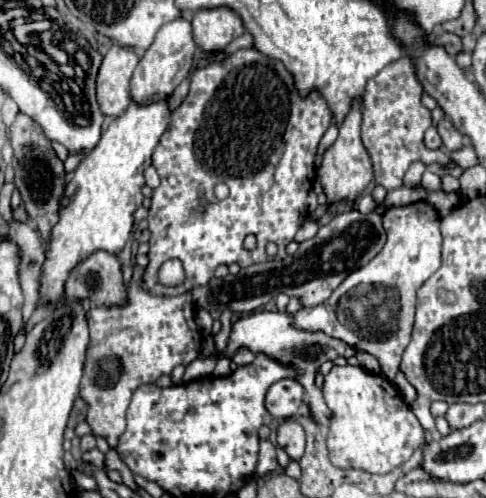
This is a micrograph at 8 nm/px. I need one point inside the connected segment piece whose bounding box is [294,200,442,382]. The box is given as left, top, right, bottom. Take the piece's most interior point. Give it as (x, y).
(381, 295)

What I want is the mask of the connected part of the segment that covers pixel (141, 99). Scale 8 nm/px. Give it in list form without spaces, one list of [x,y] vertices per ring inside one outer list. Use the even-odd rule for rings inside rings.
[[[184,16],[164,24],[160,32],[156,34],[156,40],[152,46],[144,52],[140,64],[136,66],[136,72],[132,76],[132,100],[138,104],[150,104],[152,100],[160,100],[168,94],[174,92],[174,88],[188,76],[192,62],[196,58],[198,46],[192,34],[192,22],[186,20]]]

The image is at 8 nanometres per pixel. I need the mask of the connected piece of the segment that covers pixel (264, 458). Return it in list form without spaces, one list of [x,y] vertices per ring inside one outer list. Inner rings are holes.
[[[260,440],[260,460],[258,460],[258,466],[256,466],[256,474],[266,476],[276,466],[278,466],[278,462],[276,462],[274,444],[270,440]]]

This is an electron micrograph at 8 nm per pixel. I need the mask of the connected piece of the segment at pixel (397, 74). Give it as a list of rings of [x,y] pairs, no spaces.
[[[408,56],[398,58],[396,62],[382,68],[376,76],[372,76],[362,94],[362,142],[370,152],[374,178],[386,190],[394,190],[402,186],[402,176],[408,166],[416,160],[422,160],[426,166],[432,162],[448,164],[448,152],[428,150],[424,146],[424,132],[430,128],[432,118],[430,110],[420,104],[420,96],[424,94],[422,86],[414,76],[414,68]]]

